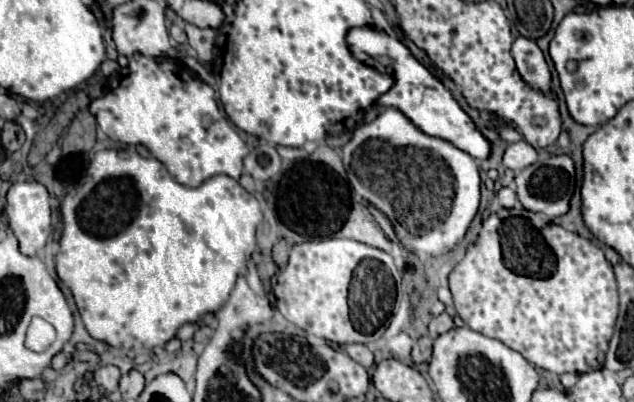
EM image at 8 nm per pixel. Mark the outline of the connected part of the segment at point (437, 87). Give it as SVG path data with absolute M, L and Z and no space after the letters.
M353 27L347 33L347 43L351 53L375 67L381 73L389 73L395 77L395 85L377 99L377 105L381 107L397 107L401 109L421 131L433 137L441 137L455 147L467 151L475 159L489 159L491 155L491 143L485 139L485 135L477 129L475 121L461 109L461 105L453 99L453 95L443 87L441 81L437 81L413 55L411 51L397 39L389 37L381 29L369 29L369 27Z

